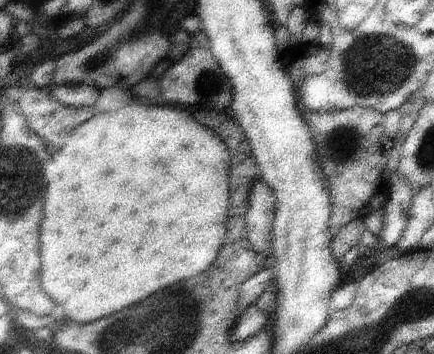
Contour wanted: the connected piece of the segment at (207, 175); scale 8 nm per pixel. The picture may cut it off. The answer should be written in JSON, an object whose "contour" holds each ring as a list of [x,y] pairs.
{"contour":[[[134,100],[134,104],[124,106],[116,112],[94,114],[90,120],[68,134],[68,142],[52,154],[52,160],[54,162],[48,178],[56,182],[46,186],[44,194],[44,220],[40,224],[40,284],[44,288],[44,294],[54,298],[58,308],[62,308],[66,320],[72,320],[76,324],[98,322],[108,314],[140,302],[156,290],[176,284],[178,280],[192,278],[204,272],[226,244],[226,222],[230,212],[230,150],[226,150],[224,142],[210,128],[194,122],[194,118],[186,110],[180,110],[180,106],[154,106],[154,100]]]}

